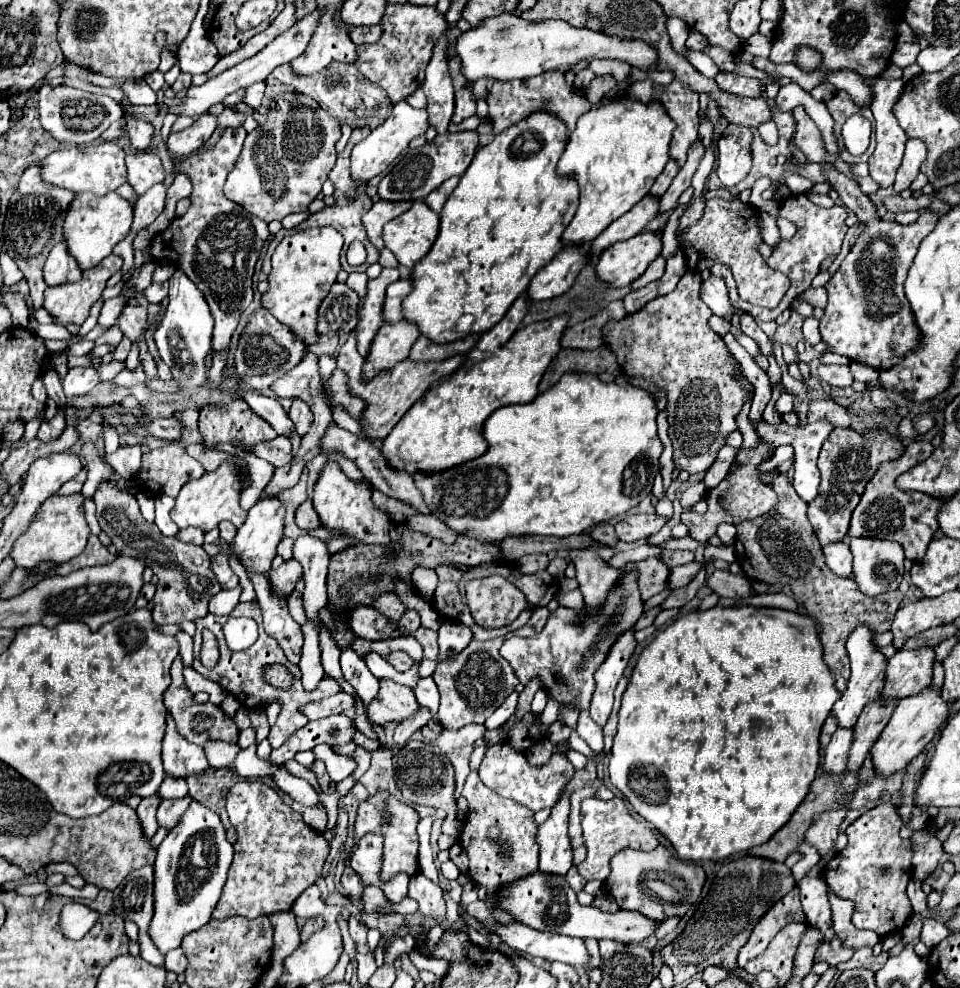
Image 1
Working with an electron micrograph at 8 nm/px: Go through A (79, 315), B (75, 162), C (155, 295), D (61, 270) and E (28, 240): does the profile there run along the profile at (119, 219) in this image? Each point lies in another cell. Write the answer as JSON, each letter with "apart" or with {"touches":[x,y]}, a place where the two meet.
{"A":{"touches":[99,262]},"B":{"touches":[94,193]},"C":"apart","D":{"touches":[72,254]},"E":{"touches":[66,215]}}

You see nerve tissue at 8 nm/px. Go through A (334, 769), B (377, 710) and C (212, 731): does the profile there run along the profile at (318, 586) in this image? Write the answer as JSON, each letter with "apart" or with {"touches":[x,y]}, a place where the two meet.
{"A":"apart","B":"apart","C":"apart"}

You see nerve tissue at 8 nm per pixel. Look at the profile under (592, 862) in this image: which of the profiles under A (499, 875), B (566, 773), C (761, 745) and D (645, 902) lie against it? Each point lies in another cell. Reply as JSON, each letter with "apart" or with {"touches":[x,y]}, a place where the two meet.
{"A":"apart","B":"apart","C":{"touches":[634,812]},"D":{"touches":[625,848]}}

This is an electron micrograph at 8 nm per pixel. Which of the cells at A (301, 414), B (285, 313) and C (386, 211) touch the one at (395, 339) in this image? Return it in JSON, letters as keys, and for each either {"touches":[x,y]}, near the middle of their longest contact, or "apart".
{"A":"apart","B":"apart","C":"apart"}

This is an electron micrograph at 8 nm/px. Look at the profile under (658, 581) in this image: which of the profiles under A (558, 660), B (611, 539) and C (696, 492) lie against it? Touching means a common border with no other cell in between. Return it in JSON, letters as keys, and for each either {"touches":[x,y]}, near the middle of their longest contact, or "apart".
{"A":{"touches":[636,583]},"B":"apart","C":"apart"}

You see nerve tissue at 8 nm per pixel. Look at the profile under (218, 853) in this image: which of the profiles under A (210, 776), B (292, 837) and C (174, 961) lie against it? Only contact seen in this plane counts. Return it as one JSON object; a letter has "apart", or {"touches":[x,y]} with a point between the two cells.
{"A":{"touches":[218,816]},"B":{"touches":[224,883]},"C":{"touches":[172,949]}}

